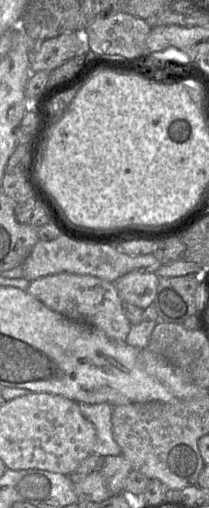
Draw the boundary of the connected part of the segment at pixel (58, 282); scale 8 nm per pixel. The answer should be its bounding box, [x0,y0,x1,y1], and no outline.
[26,273,132,341]

